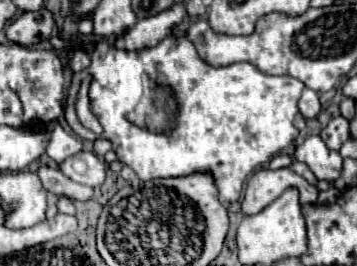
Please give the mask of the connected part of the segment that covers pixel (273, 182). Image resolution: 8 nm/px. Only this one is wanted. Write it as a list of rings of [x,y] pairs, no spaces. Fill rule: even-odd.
[[[288,167],[278,169],[278,171],[260,169],[246,183],[246,193],[242,199],[242,213],[244,215],[260,213],[264,207],[268,207],[274,199],[278,199],[290,187],[298,189],[302,205],[316,203],[318,189],[310,185],[304,177],[296,175],[292,169]]]

